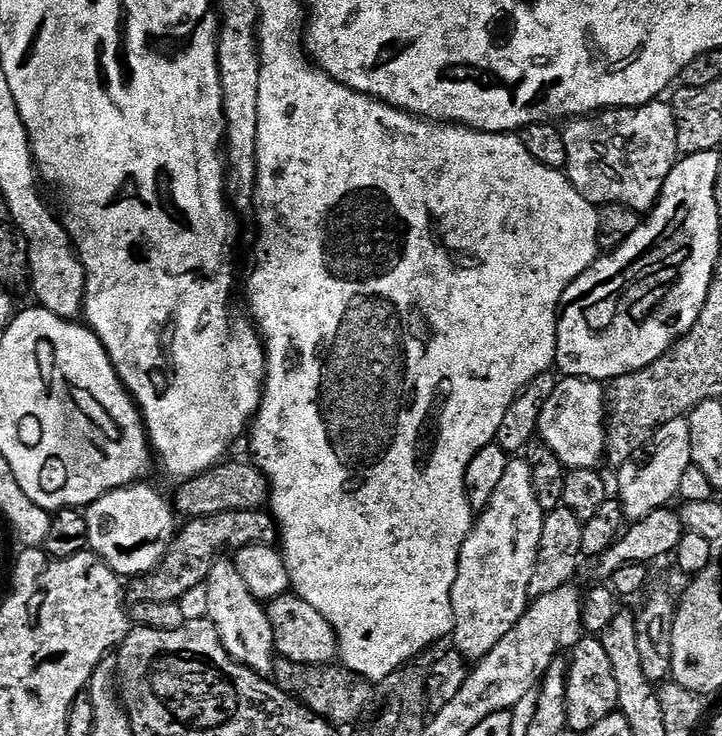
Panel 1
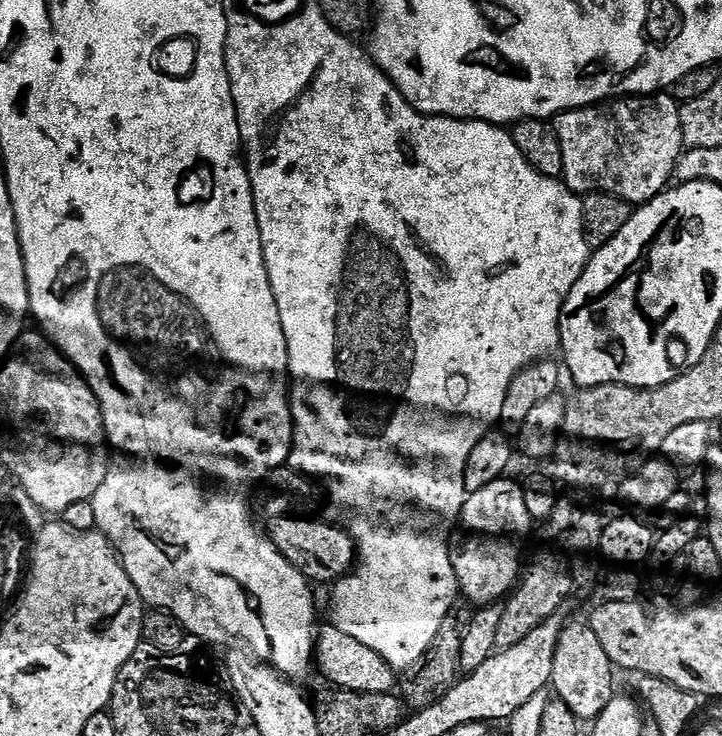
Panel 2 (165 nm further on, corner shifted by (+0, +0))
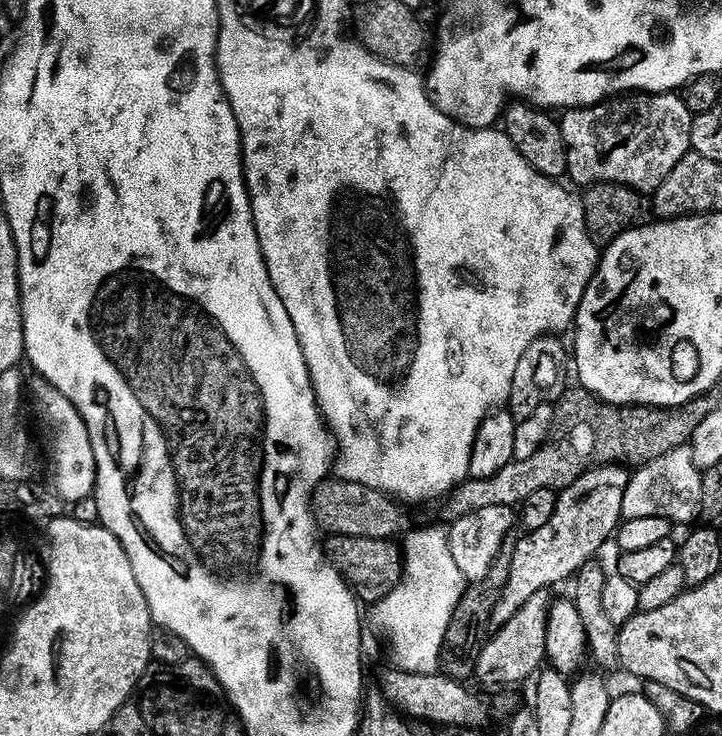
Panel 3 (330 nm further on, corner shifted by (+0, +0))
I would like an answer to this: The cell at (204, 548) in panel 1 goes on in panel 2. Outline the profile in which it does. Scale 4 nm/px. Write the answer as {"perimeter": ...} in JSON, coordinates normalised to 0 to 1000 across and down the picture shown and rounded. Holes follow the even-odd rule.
{"perimeter":[[[427,701],[375,702],[370,708],[368,727],[385,753],[391,753],[391,758],[396,758],[396,764],[402,764],[402,769],[407,769],[407,774],[418,779],[434,795],[458,796],[489,776],[496,761],[493,739],[475,716],[432,705]]]}

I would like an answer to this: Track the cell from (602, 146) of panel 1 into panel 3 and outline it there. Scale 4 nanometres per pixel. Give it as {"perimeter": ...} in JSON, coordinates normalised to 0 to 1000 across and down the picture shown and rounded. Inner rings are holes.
{"perimeter":[[[864,128],[857,133],[843,133],[835,141],[819,141],[814,147],[795,147],[783,151],[780,158],[781,163],[774,164],[774,171],[781,183],[781,197],[787,205],[784,239],[785,243],[792,243],[798,250],[809,250],[807,253],[819,253],[827,247],[860,250],[868,255],[877,255],[880,261],[902,264],[911,258],[911,253],[917,253],[917,247],[922,247],[922,242],[928,242],[928,231],[934,231],[934,226],[939,226],[939,220],[945,220],[945,215],[950,215],[953,208],[958,205],[958,164],[961,159],[956,155],[956,149],[950,149],[946,135],[936,128]]]}

